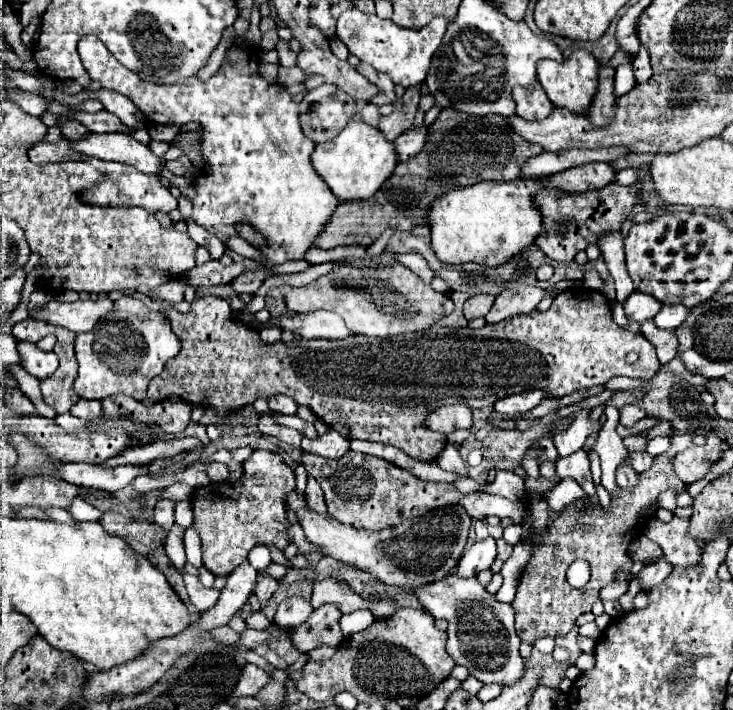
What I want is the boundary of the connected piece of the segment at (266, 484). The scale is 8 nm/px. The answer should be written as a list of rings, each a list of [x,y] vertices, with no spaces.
[[[255,450],[253,456],[243,462],[243,484],[239,488],[229,486],[227,482],[211,482],[193,492],[193,526],[201,536],[203,564],[215,578],[229,576],[233,568],[247,558],[247,552],[257,540],[281,550],[289,544],[285,534],[289,528],[285,520],[285,492],[291,492],[293,488],[295,474],[283,458],[271,450]]]

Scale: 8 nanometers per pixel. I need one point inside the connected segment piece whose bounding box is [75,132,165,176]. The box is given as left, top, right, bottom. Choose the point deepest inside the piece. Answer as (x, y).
(120, 147)

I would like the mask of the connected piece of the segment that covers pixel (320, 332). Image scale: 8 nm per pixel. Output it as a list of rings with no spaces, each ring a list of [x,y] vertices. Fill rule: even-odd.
[[[317,310],[309,314],[295,314],[283,318],[271,318],[267,324],[279,324],[283,330],[291,330],[301,338],[325,338],[325,340],[343,340],[353,336],[353,332],[345,326],[341,316],[329,310]]]

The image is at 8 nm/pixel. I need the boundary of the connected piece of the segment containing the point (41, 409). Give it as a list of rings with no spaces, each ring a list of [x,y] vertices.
[[[14,365],[10,368],[10,373],[13,374],[19,382],[19,389],[24,393],[37,408],[39,416],[51,416],[55,418],[55,410],[49,408],[45,404],[43,398],[41,399],[40,381],[29,375],[23,367]]]

